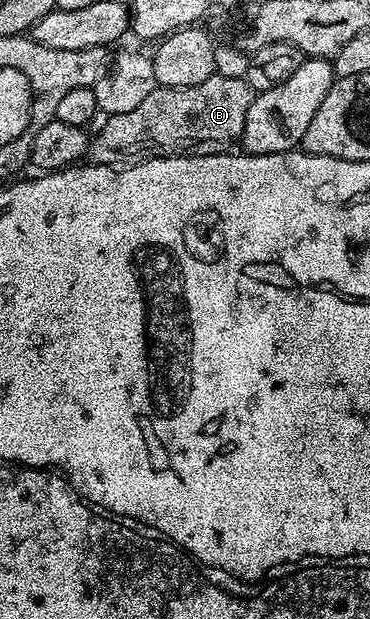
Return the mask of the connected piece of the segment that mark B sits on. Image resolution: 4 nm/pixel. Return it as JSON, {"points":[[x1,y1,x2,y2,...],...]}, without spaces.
{"points":[[213,75,208,77,208,81,200,81,200,85,188,85,187,87,155,87,152,93,148,93,148,97,144,97,144,101,140,101,140,105,136,105,136,109,131,109,128,113,116,113,109,116,105,120,106,124,99,129,98,132,93,132,90,140,90,149,88,152,88,159,91,164,101,165,103,167,116,167,119,168,123,165,132,163,143,163,149,159,167,159,173,155,221,155,229,152,230,147,239,142,242,138,242,130,244,129,244,117,248,117,248,107,252,105,255,92,251,91,245,79,237,79,236,77,220,77]]}

